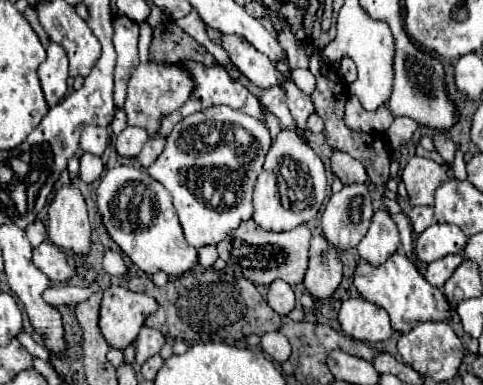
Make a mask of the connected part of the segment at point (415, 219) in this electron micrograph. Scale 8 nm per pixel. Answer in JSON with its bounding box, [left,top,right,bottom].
[409,206,436,235]

